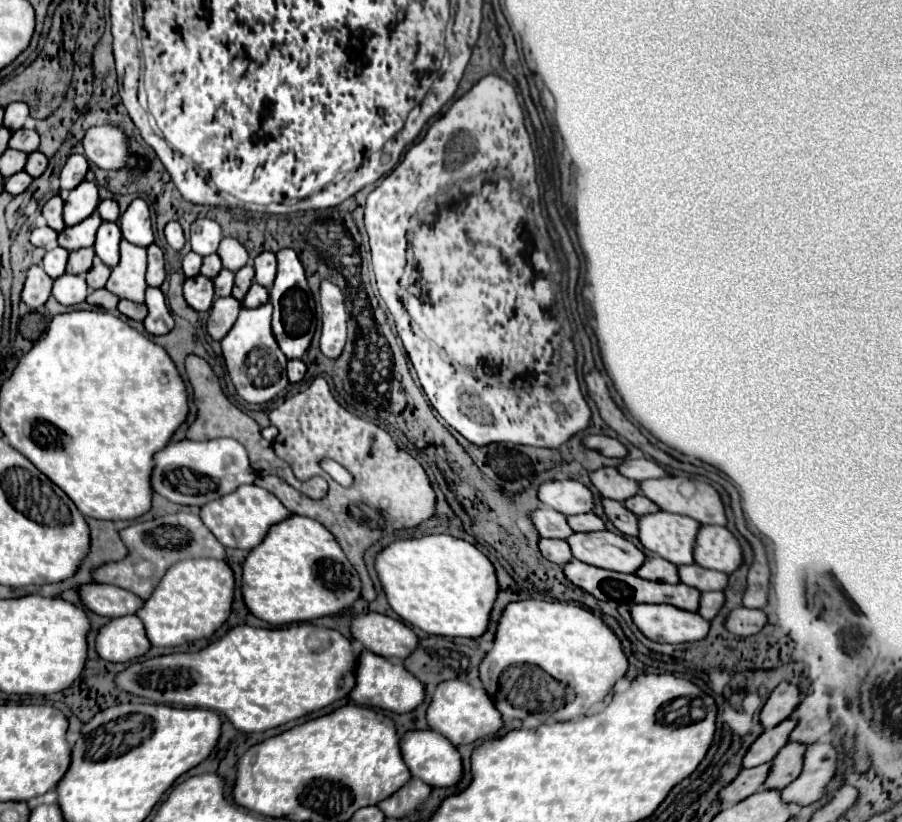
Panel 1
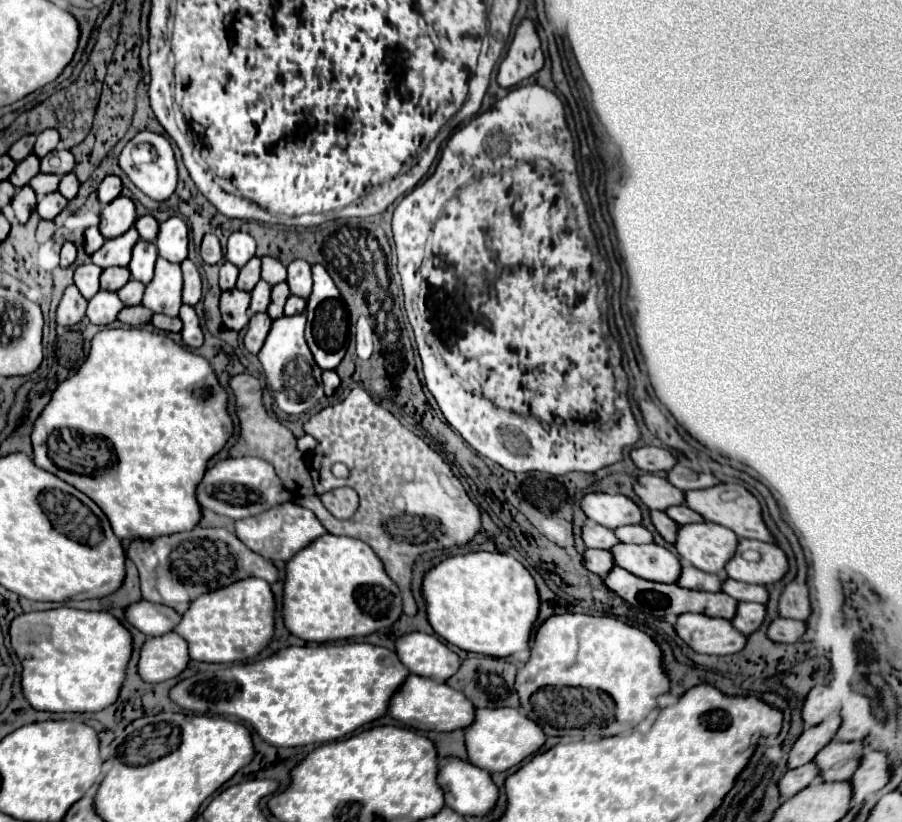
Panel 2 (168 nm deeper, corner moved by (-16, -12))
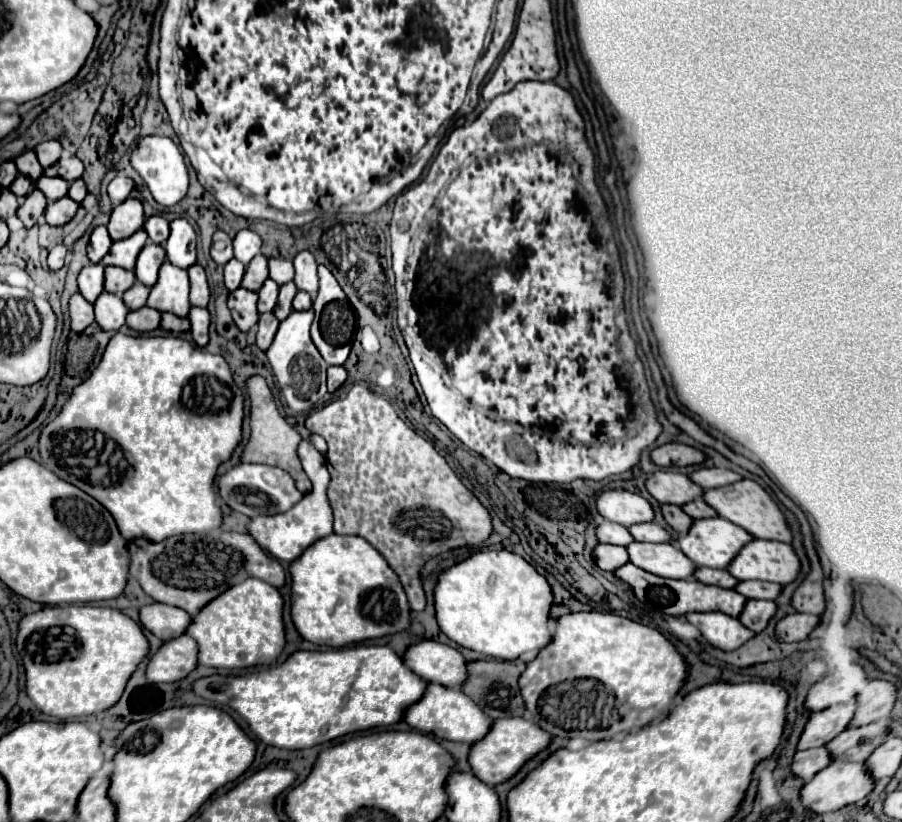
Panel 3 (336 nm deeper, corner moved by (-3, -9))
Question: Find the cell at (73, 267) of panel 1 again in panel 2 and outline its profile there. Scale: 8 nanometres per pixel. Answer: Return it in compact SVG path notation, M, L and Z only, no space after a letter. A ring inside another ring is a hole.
M108 267L100 275L100 289L118 291L130 279L126 267Z

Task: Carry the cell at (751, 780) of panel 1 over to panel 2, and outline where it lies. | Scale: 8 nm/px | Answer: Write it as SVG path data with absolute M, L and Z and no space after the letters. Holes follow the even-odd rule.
M806 763L804 767L786 771L782 775L782 779L778 781L778 791L780 791L780 799L788 799L792 795L796 795L798 791L802 791L804 787L808 787L808 783L812 783L812 779L818 777L816 765L814 763Z

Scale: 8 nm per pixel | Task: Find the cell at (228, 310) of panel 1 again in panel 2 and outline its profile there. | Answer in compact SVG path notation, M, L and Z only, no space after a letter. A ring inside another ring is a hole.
M256 313L250 317L250 323L246 327L246 335L244 335L244 347L250 353L258 353L262 343L264 343L264 335L268 335L268 327L270 327L272 319L266 313Z

